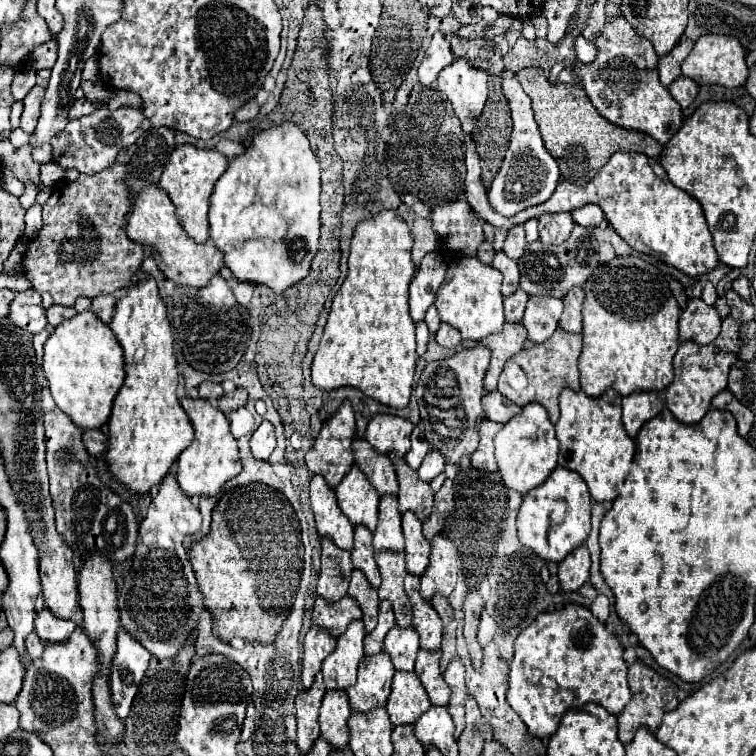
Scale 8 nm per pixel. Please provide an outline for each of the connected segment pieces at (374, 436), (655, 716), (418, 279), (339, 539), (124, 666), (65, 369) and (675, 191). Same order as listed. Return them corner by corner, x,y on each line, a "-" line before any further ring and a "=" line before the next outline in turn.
376,413
366,429
366,439
370,445
380,453
396,451
400,457
406,455
410,449
410,433
414,425
410,419
388,415
388,413
=
640,659
630,665
628,683
630,683
630,689
632,689
632,699
622,709
622,713
618,715
618,737
620,737
622,743
630,743
640,725
648,725
650,731
654,733
662,723
664,711
672,711
678,705
678,699
676,699
678,687
670,679
656,673
652,667
646,667
=
438,251
424,255
410,285
410,317
414,321
424,319
426,309
432,305
434,295
440,283
444,281
444,273
446,273
446,265
438,255
=
314,475
310,481
310,505
316,517
318,533
330,537
338,547
350,551
354,525
350,525
348,517
344,517
340,511
334,489
324,483
322,475
=
124,629
118,633
118,649
116,657
112,661
112,675
110,675
110,687
112,687
112,701
116,715
120,719
126,719
130,713
130,705
138,693
140,681
148,669
152,655
138,645
=
92,311
62,321
44,343
44,375
56,405
80,429
98,429
108,423
112,401
124,383
124,355
114,333
=
614,153
586,187
560,179
550,201
530,207
528,213
532,219
542,213
574,211
588,203
600,205
616,233
640,253
654,255
688,275
702,275
718,265
718,255
712,245
702,205
692,199
692,195
670,183
666,171
656,159
642,153

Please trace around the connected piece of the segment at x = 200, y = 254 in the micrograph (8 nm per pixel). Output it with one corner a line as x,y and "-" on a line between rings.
150,185
148,189
142,191
142,195
138,195
136,207
128,213
126,233
132,241
140,241
142,245
150,247
150,253
156,259
156,265
176,285
206,287
210,283
210,277
218,275
220,267
224,267
222,251
212,241
196,243
184,231
184,227
178,223
174,203
170,201
168,193
158,185

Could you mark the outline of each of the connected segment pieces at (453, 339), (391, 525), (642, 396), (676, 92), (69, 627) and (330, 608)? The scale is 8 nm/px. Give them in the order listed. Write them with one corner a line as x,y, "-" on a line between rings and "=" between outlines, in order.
442,323
438,333
436,333
436,343
442,345
442,347
460,347
462,345
462,337
452,325
=
386,495
380,497
380,515
378,515
378,527
374,533
374,549
392,549
402,551
404,549
404,535
400,527
400,511
398,511
398,495
=
634,391
622,397
622,423
630,437
662,409
662,391
=
680,75
676,81
670,83
668,91
682,105
682,109
686,109
698,95
698,83
694,79
690,79
690,77
=
44,607
44,611
36,617
34,629
44,643
64,643
74,633
78,625
74,621
52,617
52,613
=
348,595
342,597
342,601
334,601
334,605
330,605
328,601
320,601
320,597
316,597
312,625
324,627
334,637
340,637
346,631
348,623
360,617
362,617
362,611
358,609
358,603

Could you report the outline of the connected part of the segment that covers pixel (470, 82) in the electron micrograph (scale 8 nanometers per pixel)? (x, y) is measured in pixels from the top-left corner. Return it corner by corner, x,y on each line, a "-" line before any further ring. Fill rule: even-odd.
462,57
440,71
438,89
446,89
448,101
462,123
462,131
472,133
488,97
488,73
474,69

